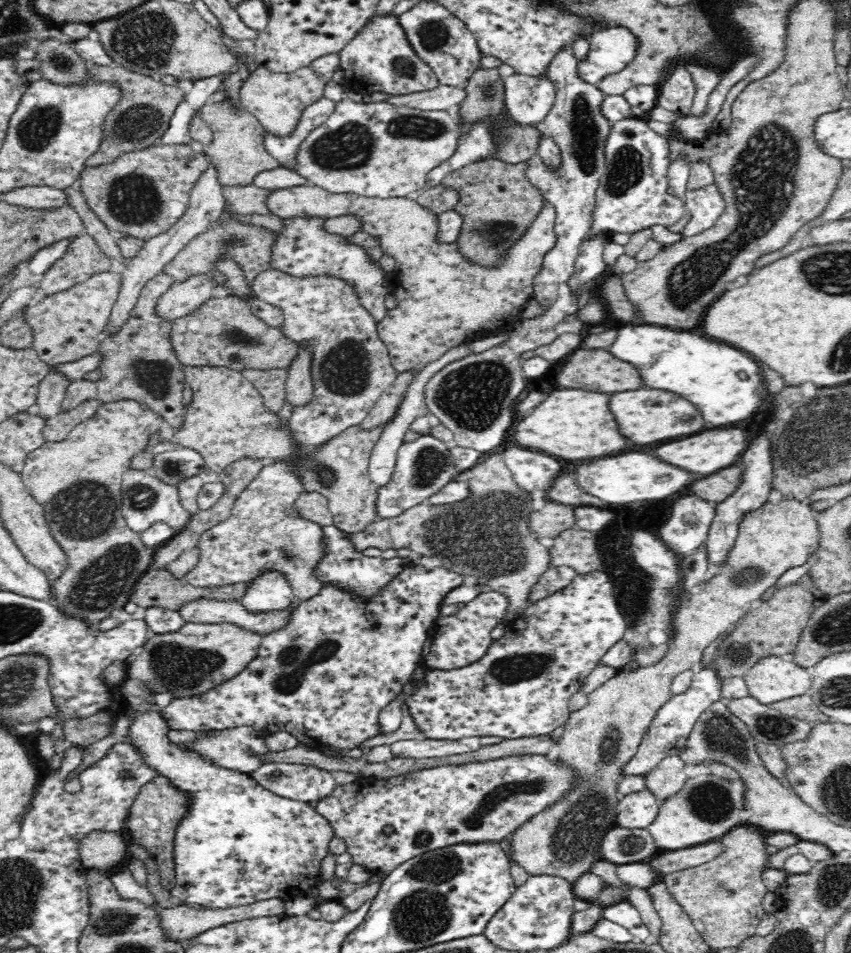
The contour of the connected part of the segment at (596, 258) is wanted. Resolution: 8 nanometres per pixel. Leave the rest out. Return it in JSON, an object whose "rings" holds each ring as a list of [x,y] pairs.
{"rings":[[[597,233],[583,237],[583,244],[580,246],[577,256],[574,275],[568,281],[573,290],[582,290],[586,282],[592,278],[602,275],[607,270],[607,265],[603,260],[603,250],[610,237],[604,233]]]}

